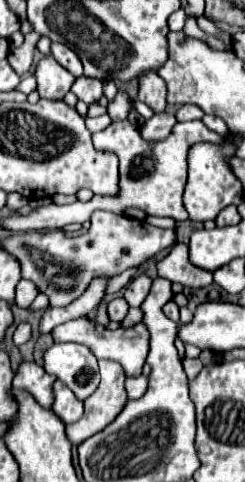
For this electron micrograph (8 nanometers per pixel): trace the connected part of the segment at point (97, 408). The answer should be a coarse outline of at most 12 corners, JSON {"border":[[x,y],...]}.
{"border":[[99,360],[101,384],[69,424],[71,444],[101,432],[127,404],[125,370]]}

